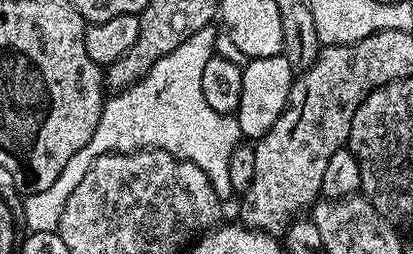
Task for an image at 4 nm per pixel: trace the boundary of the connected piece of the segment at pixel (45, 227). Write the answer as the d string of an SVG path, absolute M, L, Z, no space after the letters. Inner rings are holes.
M213 26L192 34L181 46L175 47L175 50L155 62L150 72L142 80L106 99L105 106L101 109L99 126L95 126L95 134L91 134L91 142L87 142L87 146L83 146L83 150L75 153L71 162L63 166L63 174L59 174L59 178L55 178L55 182L51 182L47 190L24 197L22 201L23 218L29 232L56 231L60 227L63 206L66 205L67 198L71 198L75 186L83 182L83 174L87 174L90 166L97 161L97 157L105 156L109 152L140 152L146 148L157 148L161 152L174 156L176 160L186 160L199 166L199 170L207 174L218 197L226 198L225 196L234 195L231 174L227 174L227 162L231 160L231 150L235 150L235 146L242 143L241 130L237 124L236 115L224 116L211 110L211 106L207 106L207 98L203 98L201 89L203 66L207 66L207 62L215 55L217 34L218 29Z

